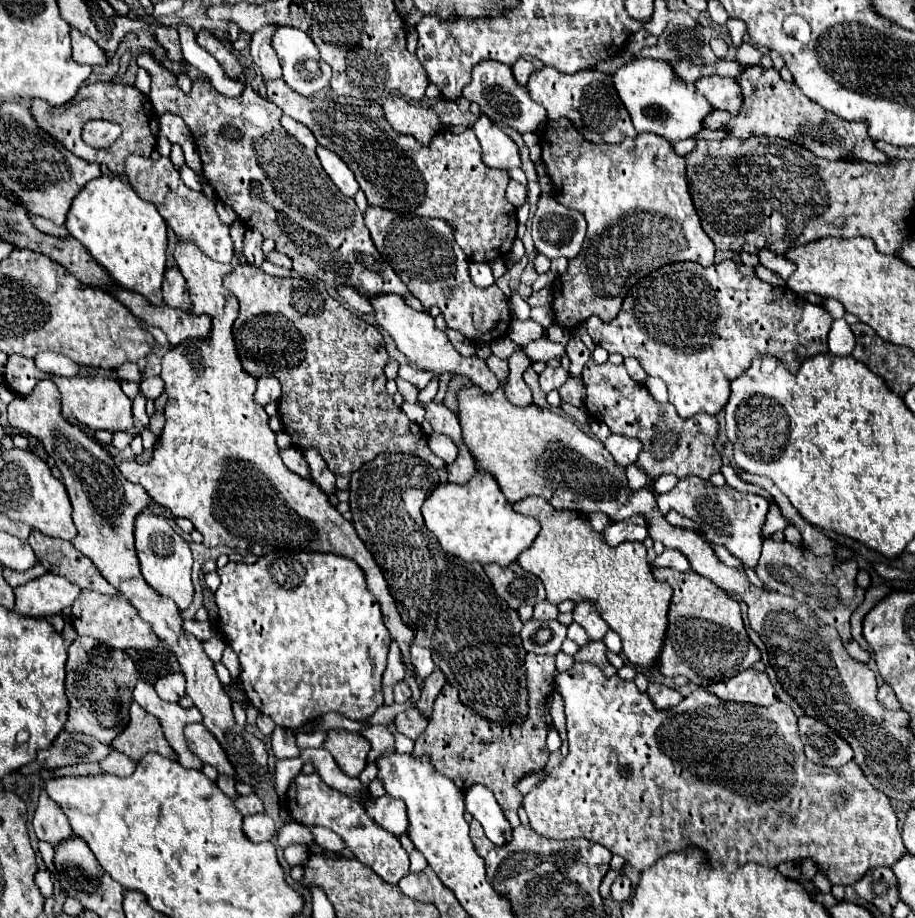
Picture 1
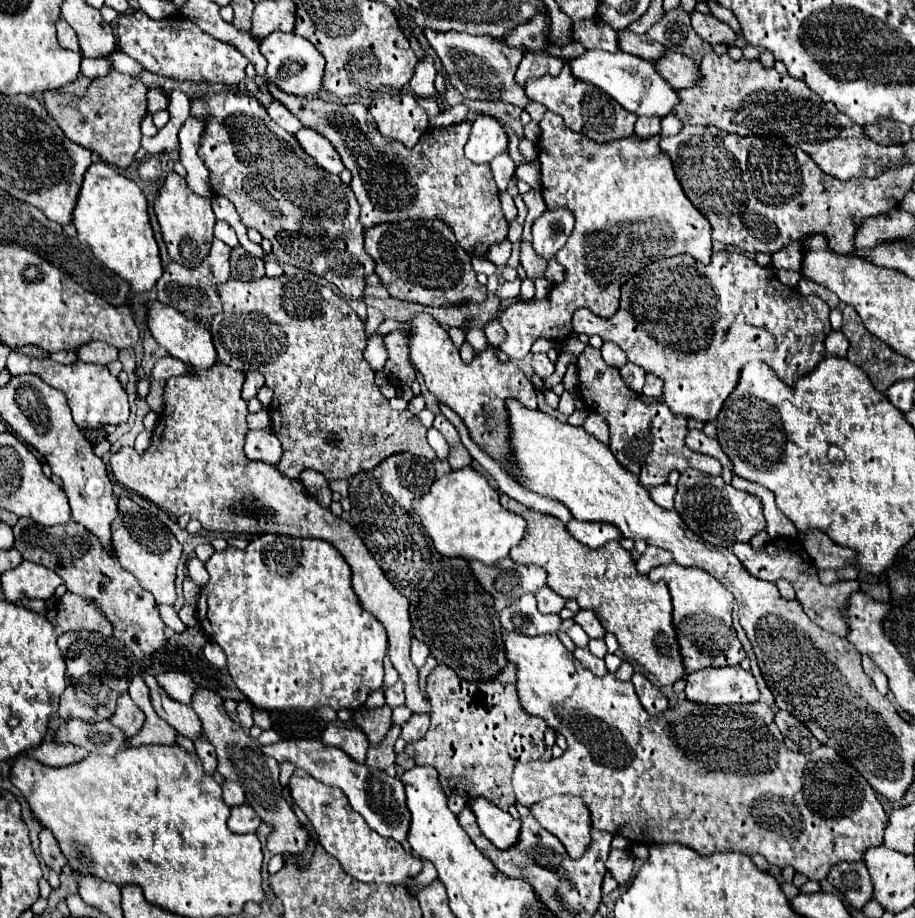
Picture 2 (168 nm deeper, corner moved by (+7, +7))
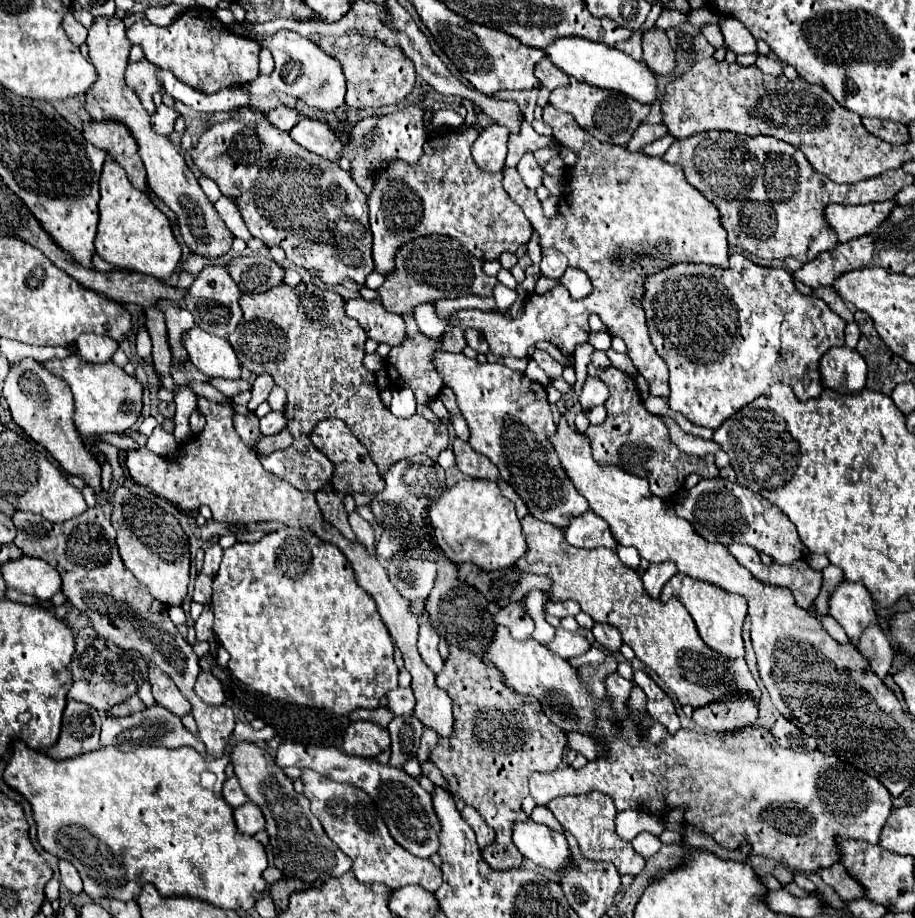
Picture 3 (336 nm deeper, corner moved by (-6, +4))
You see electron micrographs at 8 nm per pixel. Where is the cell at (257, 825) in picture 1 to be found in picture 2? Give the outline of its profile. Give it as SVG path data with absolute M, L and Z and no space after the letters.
M239 804L231 810L231 816L227 820L227 826L231 832L237 834L247 834L247 832L255 832L261 824L261 818L255 814L255 810L249 804Z

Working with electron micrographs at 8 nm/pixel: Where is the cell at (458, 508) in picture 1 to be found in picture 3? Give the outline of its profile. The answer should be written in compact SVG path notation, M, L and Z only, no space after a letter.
M462 479L446 489L428 509L428 519L436 531L436 541L454 563L472 561L484 571L514 565L528 551L526 535L516 517L512 501L506 499L498 485L488 479Z

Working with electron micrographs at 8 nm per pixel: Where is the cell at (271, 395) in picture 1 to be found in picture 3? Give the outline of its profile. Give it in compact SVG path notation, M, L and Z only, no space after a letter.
M266 373L258 375L256 381L254 381L254 385L252 385L252 399L248 403L248 409L254 411L262 401L266 401L268 395L270 395L270 391L272 391L272 387L274 387L274 379L270 375L266 375Z

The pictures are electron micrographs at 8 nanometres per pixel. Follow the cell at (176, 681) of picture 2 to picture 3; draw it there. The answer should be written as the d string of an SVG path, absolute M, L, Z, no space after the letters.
M200 673L194 685L194 693L206 703L206 705L220 705L224 701L222 685L212 673Z

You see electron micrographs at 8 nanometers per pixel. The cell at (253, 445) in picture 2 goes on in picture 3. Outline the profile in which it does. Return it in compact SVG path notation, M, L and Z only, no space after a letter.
M254 413L250 415L236 415L236 433L242 437L242 441L246 443L246 447L250 447L256 455L260 455L260 449L258 449L258 443L260 439L264 437L262 431L260 431L260 425L258 425L258 417Z

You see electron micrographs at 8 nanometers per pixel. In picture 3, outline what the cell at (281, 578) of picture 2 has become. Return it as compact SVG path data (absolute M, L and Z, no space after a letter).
M286 527L286 529L264 535L258 543L236 543L234 547L224 549L220 569L214 575L210 605L214 611L214 633L220 639L222 647L230 653L228 669L234 673L236 679L250 685L254 691L258 691L262 695L268 695L268 697L272 697L276 701L284 701L284 703L318 707L318 709L336 711L338 715L348 715L354 709L376 709L382 703L382 699L386 697L386 693L398 687L398 667L394 663L394 641L376 611L376 603L372 603L372 599L368 595L364 595L364 589L356 583L352 565L348 563L344 553L336 545L324 543L322 539L318 539L304 527L300 527L300 529Z

